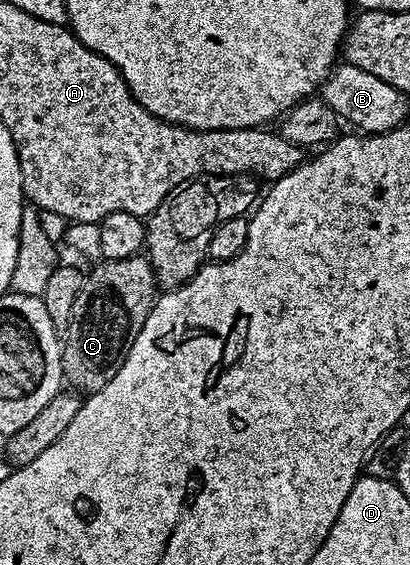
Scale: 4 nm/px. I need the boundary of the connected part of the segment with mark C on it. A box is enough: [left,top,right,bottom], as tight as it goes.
[62,254,158,395]

